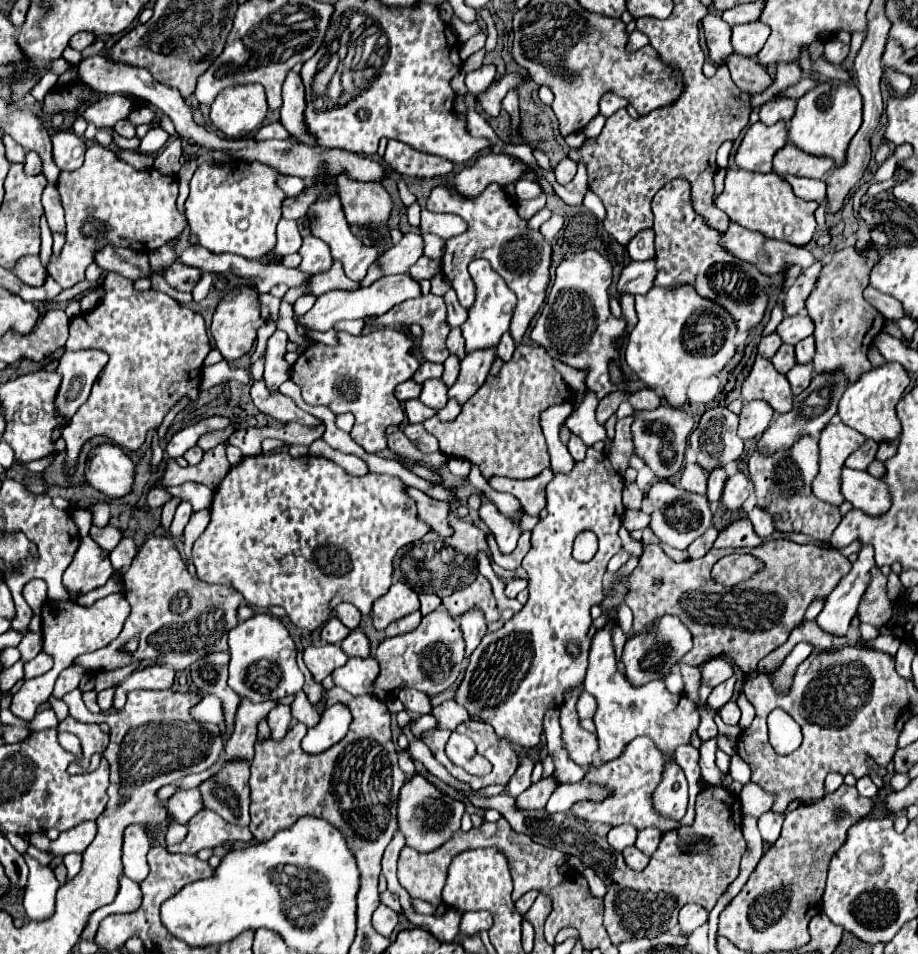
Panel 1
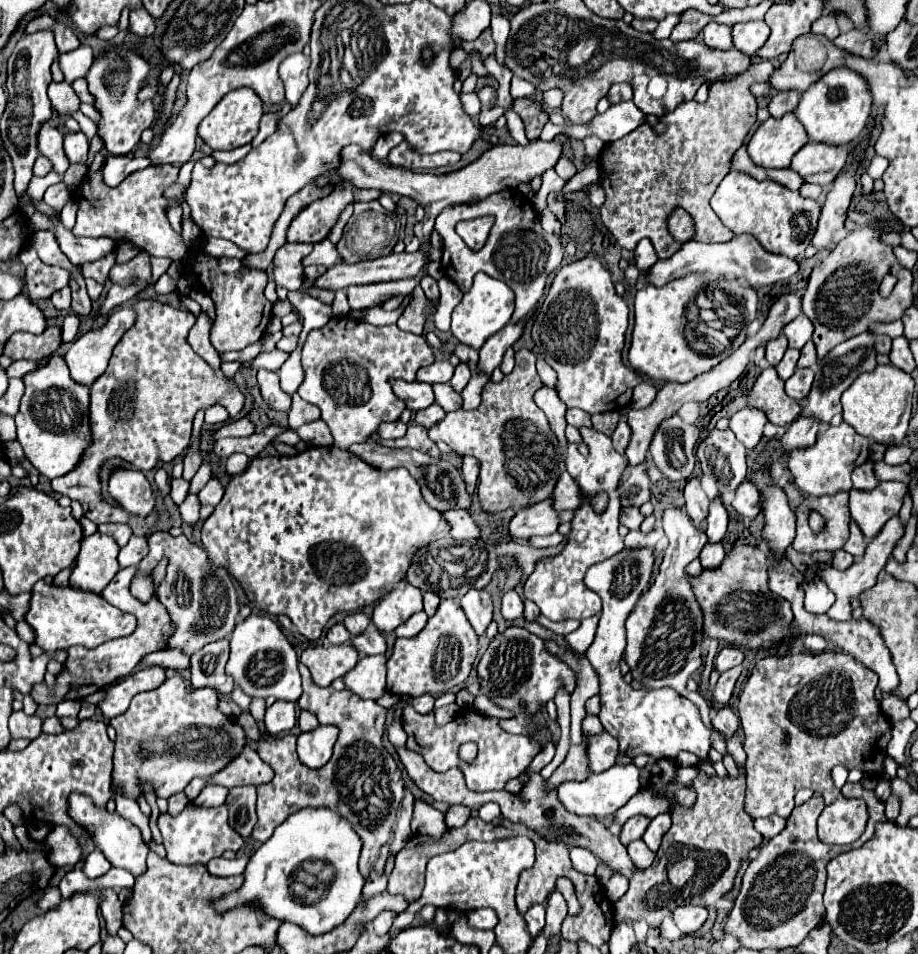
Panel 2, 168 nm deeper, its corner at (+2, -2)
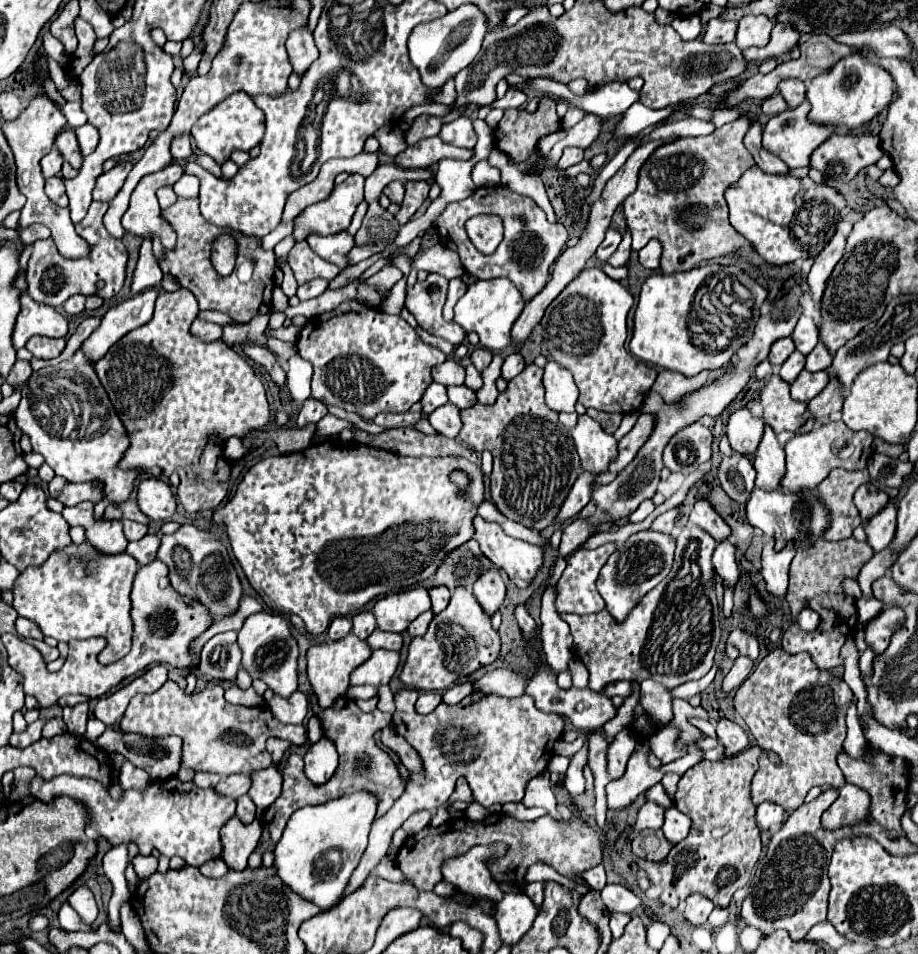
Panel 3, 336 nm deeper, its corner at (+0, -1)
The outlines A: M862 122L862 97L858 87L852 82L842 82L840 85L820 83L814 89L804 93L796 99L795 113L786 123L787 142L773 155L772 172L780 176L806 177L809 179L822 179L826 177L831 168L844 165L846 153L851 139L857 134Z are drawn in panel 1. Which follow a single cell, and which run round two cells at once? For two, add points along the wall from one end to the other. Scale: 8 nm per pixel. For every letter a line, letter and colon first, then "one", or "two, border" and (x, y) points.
A: two, border (788, 144), (792, 144), (802, 151), (815, 156), (826, 157), (832, 162), (834, 167)

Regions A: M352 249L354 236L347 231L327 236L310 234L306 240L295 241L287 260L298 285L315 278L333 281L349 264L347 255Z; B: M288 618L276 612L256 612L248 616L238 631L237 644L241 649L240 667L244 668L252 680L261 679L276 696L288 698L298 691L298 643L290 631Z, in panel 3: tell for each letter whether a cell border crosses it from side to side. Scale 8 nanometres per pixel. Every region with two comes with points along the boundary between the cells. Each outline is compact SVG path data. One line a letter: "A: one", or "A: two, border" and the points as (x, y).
A: two, border (306, 240), (308, 245), (321, 258), (331, 261), (339, 269)
B: one

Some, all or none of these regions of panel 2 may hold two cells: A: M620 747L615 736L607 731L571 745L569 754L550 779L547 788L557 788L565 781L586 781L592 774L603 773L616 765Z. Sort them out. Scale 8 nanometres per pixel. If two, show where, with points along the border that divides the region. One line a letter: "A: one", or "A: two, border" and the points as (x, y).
A: two, border (586, 739), (588, 743), (587, 758), (592, 773)

